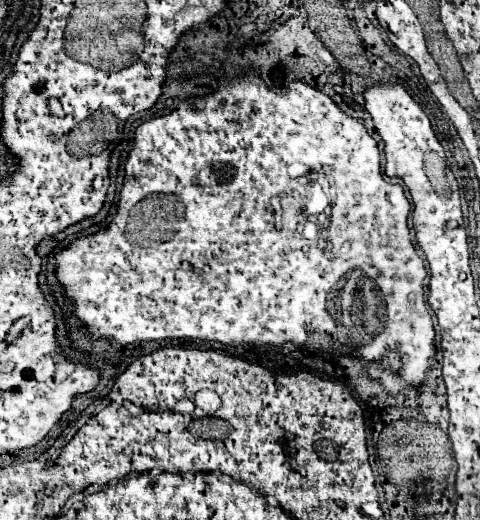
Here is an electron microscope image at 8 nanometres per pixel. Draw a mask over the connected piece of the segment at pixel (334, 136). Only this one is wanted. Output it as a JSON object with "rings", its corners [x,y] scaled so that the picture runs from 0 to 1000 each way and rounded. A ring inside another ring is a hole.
{"rings":[[[533,142],[458,158],[463,165],[454,177],[379,196],[367,215],[288,242],[279,288],[263,308],[258,362],[233,431],[221,442],[167,458],[142,477],[117,485],[117,531],[138,558],[142,581],[150,585],[150,604],[183,627],[183,642],[192,650],[221,650],[233,662],[275,662],[338,650],[413,650],[475,665],[588,665],[596,658],[613,658],[633,662],[646,673],[667,669],[667,662],[688,662],[717,685],[733,685],[738,692],[763,700],[775,731],[788,731],[817,754],[829,754],[829,746],[842,738],[879,738],[892,723],[892,692],[904,681],[902,615],[883,577],[883,535],[892,523],[854,462],[854,392],[846,373],[838,358],[796,342],[783,269],[746,231],[721,223],[679,181],[633,158],[604,162],[596,185],[563,177]],[[567,381],[583,381],[579,408],[567,400]],[[383,504],[396,508],[392,519],[379,515]],[[471,619],[492,623],[471,627]]]}

